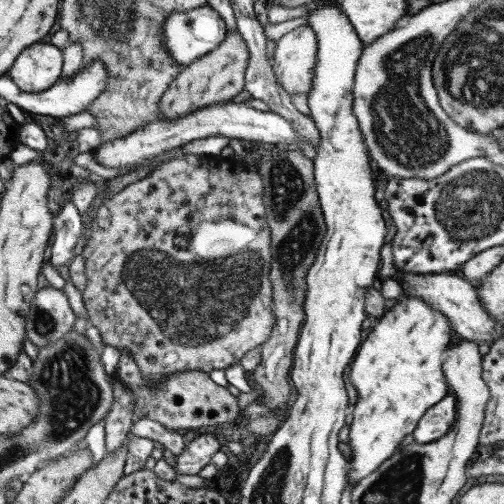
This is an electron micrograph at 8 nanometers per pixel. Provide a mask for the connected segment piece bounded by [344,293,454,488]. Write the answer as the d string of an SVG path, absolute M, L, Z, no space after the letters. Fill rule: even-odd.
M403 293L396 301L388 304L388 309L377 319L375 325L363 335L352 361L349 364L349 380L357 391L357 400L353 405L353 421L349 425L348 442L344 447L352 452L346 469L347 486L355 486L359 479L373 472L399 448L403 437L411 434L421 415L437 404L447 393L442 373L444 352L453 339L452 328L447 317L438 310L428 307L421 297Z

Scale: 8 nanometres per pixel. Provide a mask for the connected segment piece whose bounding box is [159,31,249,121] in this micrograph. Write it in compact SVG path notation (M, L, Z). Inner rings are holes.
M226 32L226 36L214 50L207 55L195 59L192 63L179 68L175 79L161 95L159 101L159 120L170 121L178 119L187 113L215 103L223 103L244 88L244 72L249 58L247 46L241 36L235 32Z

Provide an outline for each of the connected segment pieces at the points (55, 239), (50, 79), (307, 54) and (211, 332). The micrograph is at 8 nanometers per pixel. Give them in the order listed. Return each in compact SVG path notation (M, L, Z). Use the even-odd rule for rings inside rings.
M67 199L60 204L58 211L52 216L51 248L49 262L55 269L62 264L71 262L71 251L82 232L80 214L75 205Z
M43 40L19 53L6 74L19 90L33 94L57 83L61 64L61 49L45 44Z
M295 27L275 42L271 58L273 75L279 87L290 97L311 90L311 77L315 67L317 42L311 27Z
M175 152L171 158L163 157L157 161L157 167L151 169L146 177L126 185L123 189L104 200L95 212L90 223L90 234L83 245L80 256L83 260L83 272L87 280L85 290L81 293L89 324L94 325L99 332L101 342L107 346L117 347L117 350L128 350L133 357L140 376L148 384L160 382L166 374L180 370L225 370L232 364L237 364L240 358L251 349L259 348L270 335L276 322L272 307L272 292L268 278L270 255L270 228L267 226L265 208L262 203L262 176L258 171L249 170L248 165L232 157L217 155L191 155Z

